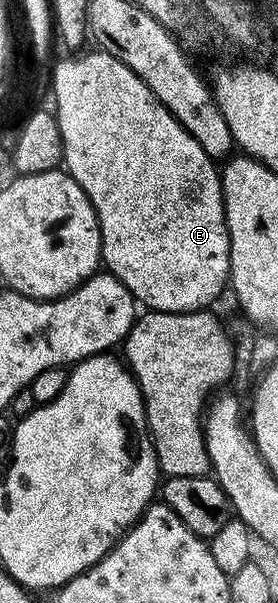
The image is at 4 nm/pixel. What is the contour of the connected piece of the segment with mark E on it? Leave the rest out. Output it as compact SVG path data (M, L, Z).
M95 51L69 55L69 60L57 64L55 61L50 72L50 91L56 95L54 115L63 144L62 164L82 186L96 212L103 267L117 276L145 309L153 312L207 309L230 280L230 238L217 165L130 66L109 52Z

